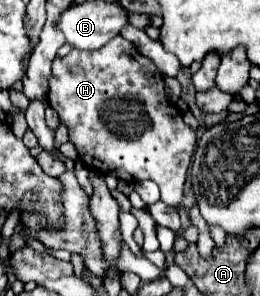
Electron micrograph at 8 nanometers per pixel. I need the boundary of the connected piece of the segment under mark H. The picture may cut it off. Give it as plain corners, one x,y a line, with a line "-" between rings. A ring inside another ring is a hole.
117,35
97,51
73,49
69,55
57,57
53,61
53,71
49,77
47,101
57,111
59,121
67,125
69,141
79,151
85,167
131,183
151,179
159,185
160,200
169,209
177,209
181,205
197,135
191,127
185,125
181,111
169,103
163,89
161,73
157,71
153,61
143,57
131,41

